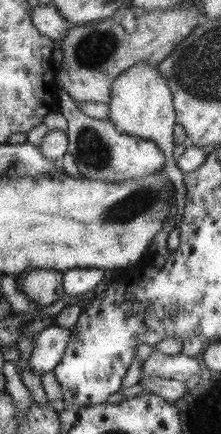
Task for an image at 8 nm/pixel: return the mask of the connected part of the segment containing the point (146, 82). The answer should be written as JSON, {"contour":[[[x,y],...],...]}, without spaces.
{"contour":[[[139,62],[114,79],[108,103],[108,120],[114,123],[117,132],[152,140],[164,151],[166,164],[164,164],[161,173],[166,174],[174,185],[176,209],[178,210],[176,212],[176,226],[179,227],[186,202],[186,185],[184,184],[183,172],[178,168],[177,162],[173,157],[175,145],[173,130],[177,125],[177,120],[173,107],[172,93],[168,88],[166,79],[160,76],[157,66],[152,66],[147,62]]]}

